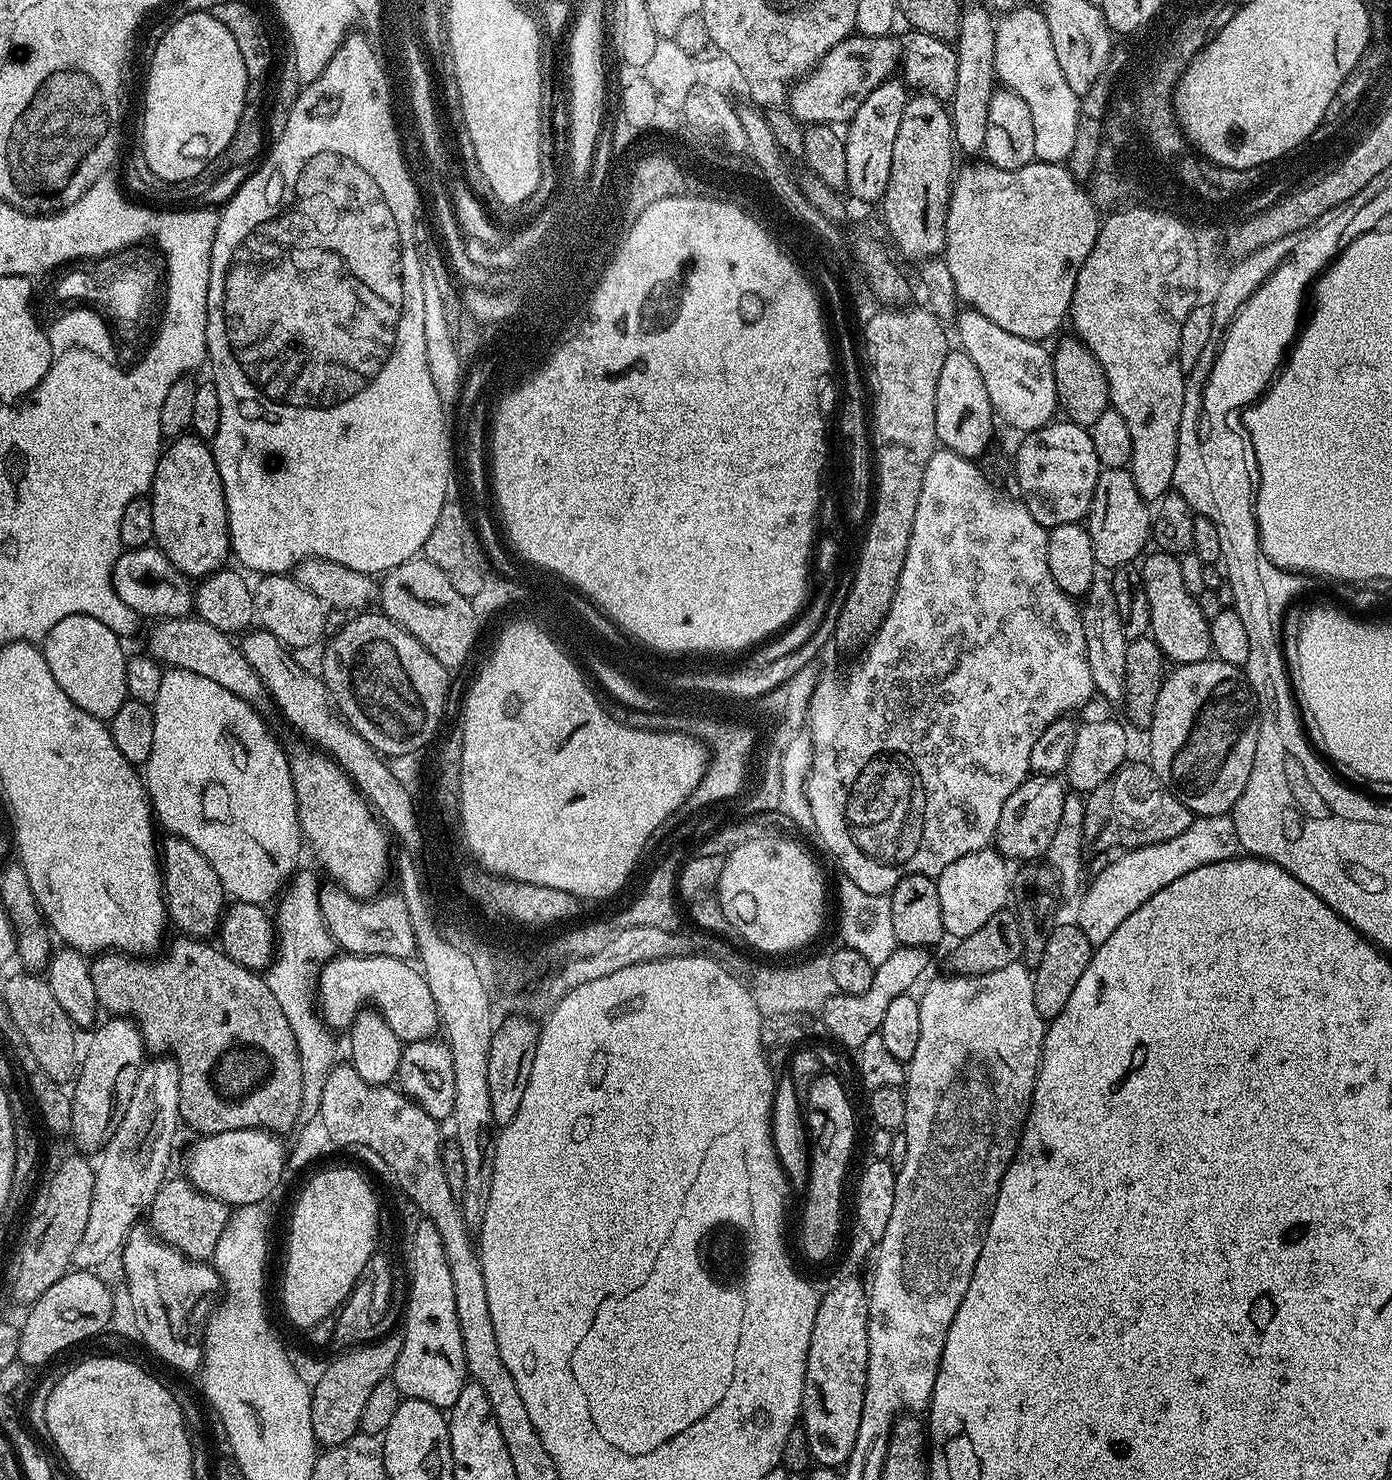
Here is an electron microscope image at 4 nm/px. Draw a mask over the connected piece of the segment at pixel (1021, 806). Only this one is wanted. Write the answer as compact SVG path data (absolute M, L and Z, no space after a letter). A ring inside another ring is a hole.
M1043 774L1029 775L1028 779L1017 786L1014 794L1006 798L1006 806L1002 806L1002 818L998 818L994 837L996 851L1009 862L1039 861L1047 853L1058 831L1065 793L1066 784L1063 779Z

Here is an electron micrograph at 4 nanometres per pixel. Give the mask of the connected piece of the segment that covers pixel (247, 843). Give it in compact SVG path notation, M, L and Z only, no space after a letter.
M185 668L165 671L158 698L151 706L154 750L150 750L148 763L143 765L142 779L155 819L161 825L164 823L171 835L182 837L200 851L202 858L214 866L214 874L218 874L225 893L233 901L261 906L267 905L267 900L275 901L300 864L300 848L302 852L300 819L286 748L284 752L253 705L218 686L218 682L210 682L210 678Z

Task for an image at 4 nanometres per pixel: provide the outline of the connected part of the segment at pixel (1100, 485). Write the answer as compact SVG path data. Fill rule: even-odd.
M1124 466L1116 468L1105 467L1094 486L1092 504L1088 507L1088 515L1086 517L1086 527L1092 536L1092 543L1098 549L1096 553L1097 565L1101 569L1108 568L1107 570L1115 570L1131 565L1136 552L1141 551L1140 553L1143 553L1145 551L1144 543L1146 545L1149 543L1152 535L1153 515L1154 512L1150 507L1149 501L1144 500L1142 494L1138 494L1138 486L1134 486L1134 478L1131 471Z

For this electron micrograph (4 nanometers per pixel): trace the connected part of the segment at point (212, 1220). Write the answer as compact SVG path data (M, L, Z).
M187 1178L172 1179L165 1179L160 1193L152 1204L150 1227L161 1240L192 1260L211 1261L214 1250L218 1246L218 1238L222 1238L222 1230L226 1230L228 1225L229 1205L198 1191Z

